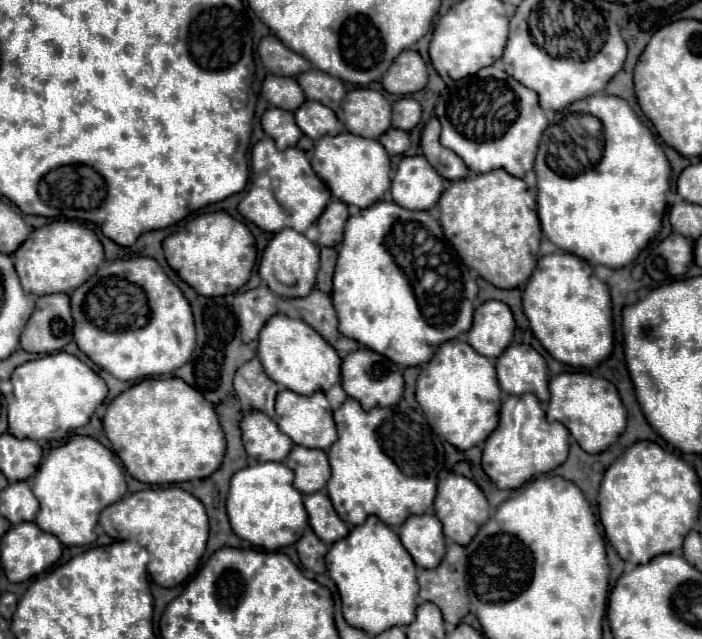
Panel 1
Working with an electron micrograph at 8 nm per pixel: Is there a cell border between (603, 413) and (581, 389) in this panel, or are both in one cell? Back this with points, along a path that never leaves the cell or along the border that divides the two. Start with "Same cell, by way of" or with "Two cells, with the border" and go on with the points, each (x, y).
Same cell, by way of (591, 410)

